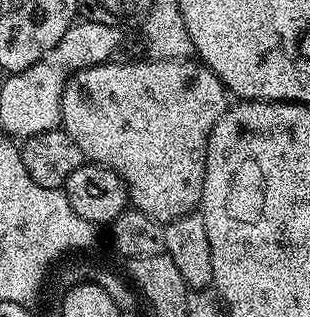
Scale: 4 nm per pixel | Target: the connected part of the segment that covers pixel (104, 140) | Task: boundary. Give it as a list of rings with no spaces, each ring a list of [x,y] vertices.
[[[142,58],[138,64],[115,63],[108,62],[93,65],[70,76],[62,92],[60,127],[73,139],[75,146],[79,146],[82,157],[88,163],[101,164],[104,168],[110,168],[112,172],[119,174],[119,178],[123,178],[125,187],[129,189],[132,207],[137,208],[143,214],[147,214],[152,220],[162,222],[168,222],[180,216],[188,216],[201,203],[203,182],[205,181],[205,155],[209,145],[209,136],[215,130],[219,118],[226,110],[227,101],[225,101],[225,96],[227,97],[227,89],[220,78],[206,64],[200,63],[193,58],[187,60],[150,60]]]

